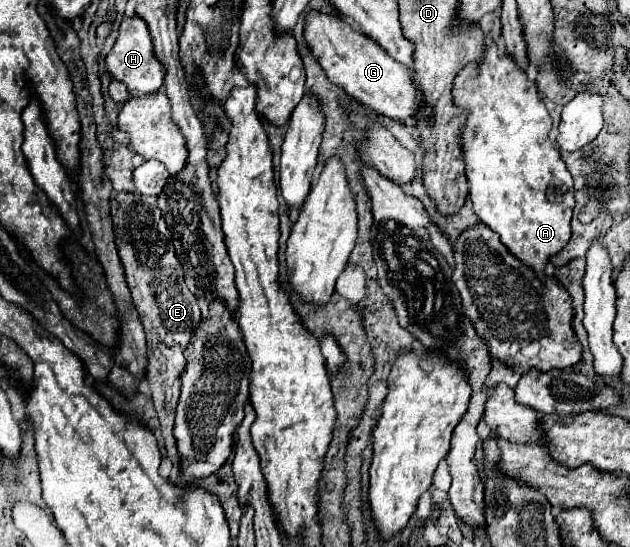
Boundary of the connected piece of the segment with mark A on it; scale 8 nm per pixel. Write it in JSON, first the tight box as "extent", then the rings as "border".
{"extent":[454,43,576,277],"border":[[[492,43],[482,59],[482,65],[468,65],[456,77],[454,103],[462,109],[468,109],[462,145],[466,149],[466,175],[476,217],[498,233],[500,241],[520,263],[534,269],[538,277],[544,277],[546,263],[566,247],[572,235],[570,219],[576,201],[572,175],[564,165],[560,151],[550,141],[548,133],[552,129],[552,119],[546,105],[538,97],[536,83],[528,81],[526,73],[518,71],[508,55],[500,57],[498,47]]]}

